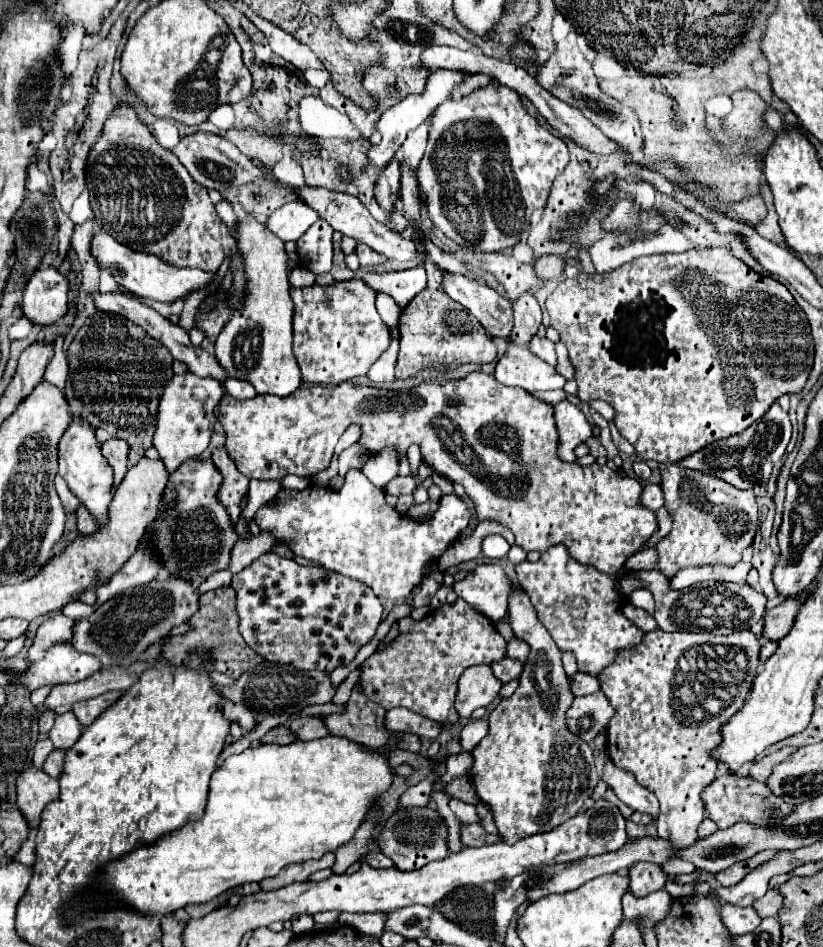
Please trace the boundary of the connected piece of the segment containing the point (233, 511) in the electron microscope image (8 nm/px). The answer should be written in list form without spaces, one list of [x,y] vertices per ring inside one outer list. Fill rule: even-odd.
[[[214,449],[212,461],[222,475],[222,483],[218,489],[218,501],[224,505],[224,509],[230,515],[232,525],[236,527],[236,523],[240,519],[242,499],[248,493],[248,477],[244,477],[236,471],[236,465],[230,461],[226,449]]]

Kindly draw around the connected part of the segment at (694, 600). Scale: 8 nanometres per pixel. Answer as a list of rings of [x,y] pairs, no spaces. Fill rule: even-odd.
[[[634,571],[620,579],[620,593],[628,596],[635,589],[648,589],[656,599],[656,611],[654,619],[658,623],[658,629],[672,633],[672,631],[708,631],[716,635],[728,635],[734,631],[750,629],[754,623],[758,623],[764,615],[766,597],[760,591],[754,591],[752,587],[734,585],[734,583],[698,583],[696,587],[672,591],[666,577],[660,571]]]

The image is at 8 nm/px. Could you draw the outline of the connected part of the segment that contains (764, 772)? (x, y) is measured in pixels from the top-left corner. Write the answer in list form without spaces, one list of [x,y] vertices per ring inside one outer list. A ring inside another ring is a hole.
[[[782,749],[780,753],[774,753],[774,755],[766,755],[764,759],[760,761],[754,761],[750,771],[748,771],[748,777],[756,777],[758,781],[766,781],[766,777],[770,775],[770,771],[774,769],[774,765],[778,765],[780,761],[784,761],[794,749]]]

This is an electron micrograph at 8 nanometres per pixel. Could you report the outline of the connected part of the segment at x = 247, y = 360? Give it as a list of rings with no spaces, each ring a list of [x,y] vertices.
[[[246,217],[238,223],[238,253],[244,259],[246,265],[246,277],[248,277],[248,295],[244,299],[244,307],[232,313],[232,319],[224,325],[222,333],[216,339],[216,359],[226,369],[228,377],[248,381],[258,395],[270,393],[270,395],[290,395],[294,393],[300,383],[300,369],[292,355],[292,299],[290,299],[290,283],[286,275],[286,261],[288,255],[284,251],[284,243],[274,237],[264,223],[258,223],[254,217]]]

